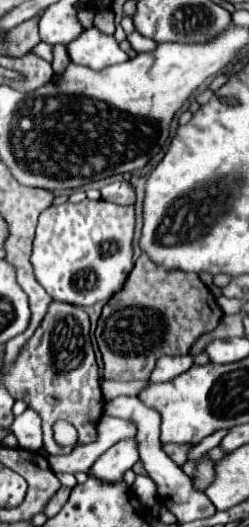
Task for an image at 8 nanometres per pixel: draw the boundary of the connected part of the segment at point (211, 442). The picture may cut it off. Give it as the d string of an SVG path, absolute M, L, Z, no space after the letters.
M217 430L215 432L215 436L207 436L197 448L193 448L191 450L191 456L189 456L189 460L197 460L199 456L203 456L207 450L211 450L211 448L215 448L219 442L221 442L221 438L227 434L229 430Z

